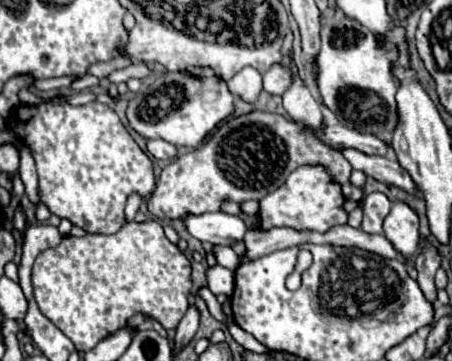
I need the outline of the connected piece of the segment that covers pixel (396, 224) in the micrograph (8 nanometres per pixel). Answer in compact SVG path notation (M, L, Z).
M402 201L394 203L384 219L384 235L394 245L394 249L408 259L418 249L418 215Z

